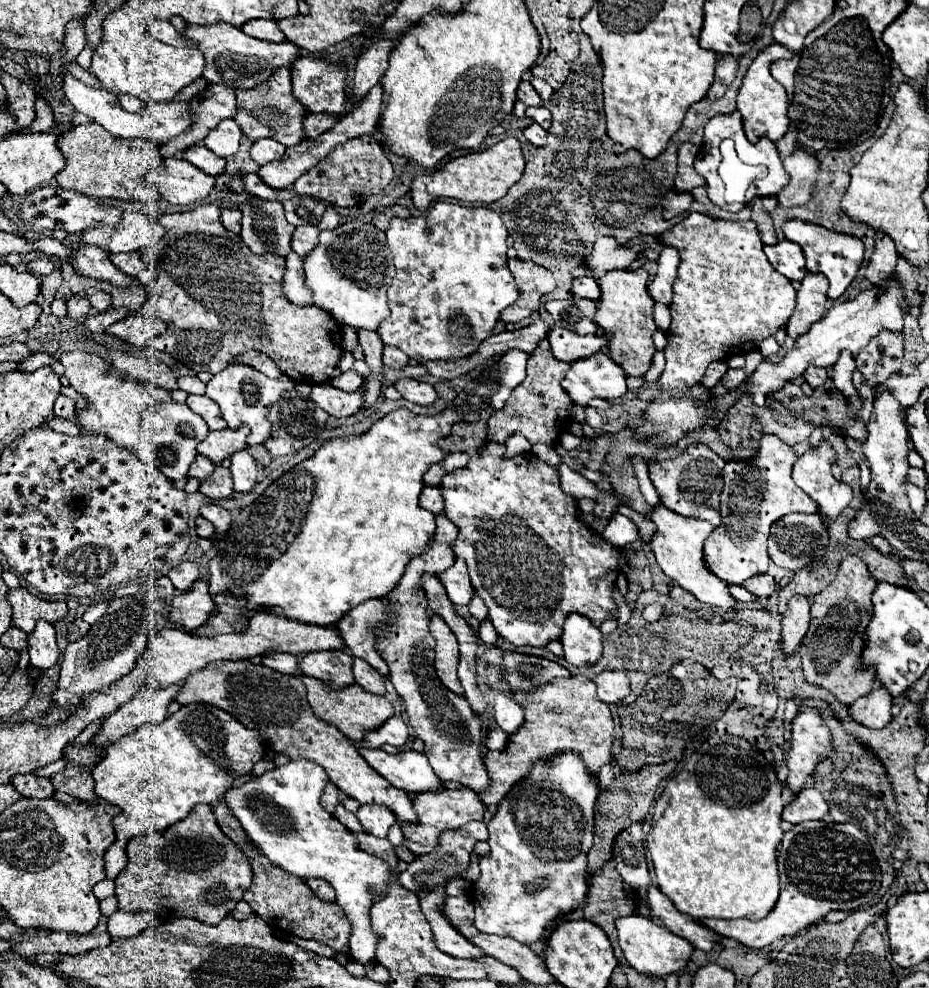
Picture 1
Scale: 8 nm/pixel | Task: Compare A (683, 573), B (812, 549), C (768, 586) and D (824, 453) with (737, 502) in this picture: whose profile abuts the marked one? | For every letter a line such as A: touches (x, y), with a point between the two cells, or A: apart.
A: touches (707, 566)
B: touches (779, 518)
C: touches (753, 576)
D: touches (801, 488)

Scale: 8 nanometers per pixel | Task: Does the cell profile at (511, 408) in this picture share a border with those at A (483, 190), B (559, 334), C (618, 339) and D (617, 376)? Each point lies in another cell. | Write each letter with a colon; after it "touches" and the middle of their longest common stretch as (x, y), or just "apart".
A: apart
B: touches (552, 354)
C: apart
D: touches (563, 388)

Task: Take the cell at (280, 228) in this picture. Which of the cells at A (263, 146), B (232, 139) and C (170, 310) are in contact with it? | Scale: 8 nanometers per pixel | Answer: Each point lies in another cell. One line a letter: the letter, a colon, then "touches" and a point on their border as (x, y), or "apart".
A: apart
B: apart
C: touches (257, 253)

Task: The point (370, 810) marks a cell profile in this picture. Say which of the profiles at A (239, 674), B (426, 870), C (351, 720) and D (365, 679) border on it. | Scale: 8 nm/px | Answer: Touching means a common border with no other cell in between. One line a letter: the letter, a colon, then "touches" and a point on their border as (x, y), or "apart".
A: touches (383, 806)
B: apart
C: apart
D: apart

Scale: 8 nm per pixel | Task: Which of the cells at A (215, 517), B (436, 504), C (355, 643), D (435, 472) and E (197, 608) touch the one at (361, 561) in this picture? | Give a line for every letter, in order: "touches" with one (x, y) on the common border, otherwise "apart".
A: touches (229, 525)
B: touches (421, 506)
C: touches (358, 605)
D: touches (426, 470)
E: touches (208, 590)

